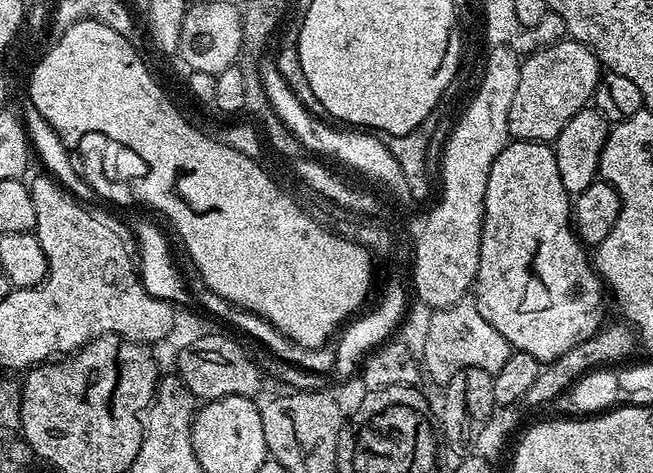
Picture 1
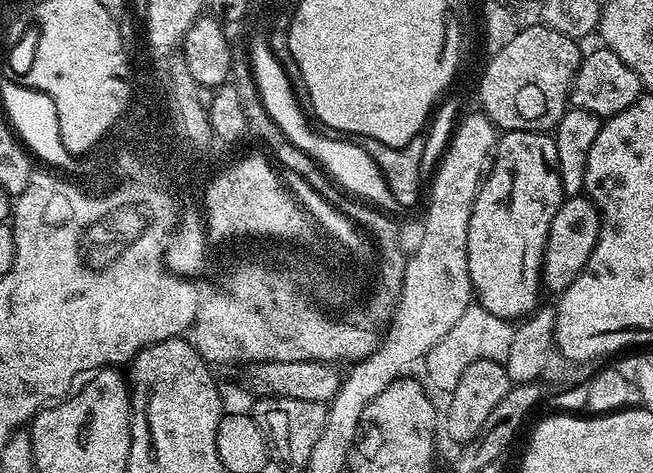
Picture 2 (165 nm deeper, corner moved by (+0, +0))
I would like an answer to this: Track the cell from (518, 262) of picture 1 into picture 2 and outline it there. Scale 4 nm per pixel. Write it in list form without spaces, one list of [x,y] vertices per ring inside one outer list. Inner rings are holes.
[[[504,132],[494,149],[494,163],[481,183],[470,214],[468,261],[472,291],[479,307],[513,322],[536,311],[536,299],[542,293],[540,267],[544,265],[546,238],[550,222],[554,222],[554,214],[558,214],[558,206],[563,199],[555,139],[546,132]]]

